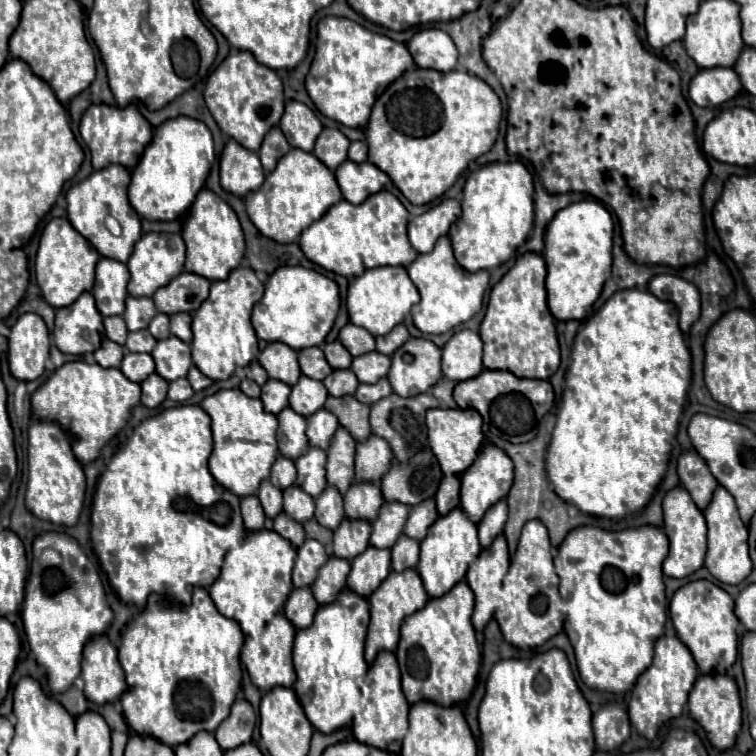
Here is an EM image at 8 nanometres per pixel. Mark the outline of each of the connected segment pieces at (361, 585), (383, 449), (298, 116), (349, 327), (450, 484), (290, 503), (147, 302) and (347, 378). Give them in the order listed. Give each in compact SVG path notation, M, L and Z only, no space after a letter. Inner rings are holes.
M367 546L365 552L351 560L351 574L347 576L347 586L359 596L367 598L387 578L391 572L391 550Z
M371 434L365 442L357 444L355 454L355 478L361 482L377 482L389 470L393 452L387 446L387 440Z
M297 100L287 102L283 118L279 122L279 128L283 130L287 142L293 148L301 148L305 152L313 150L315 140L323 130L315 112L309 106L305 106L303 102L297 102Z
M345 324L339 332L339 340L343 342L343 346L351 352L351 356L361 356L365 352L375 350L375 338L361 326L355 324Z
M447 474L443 476L443 482L439 484L439 490L435 494L437 510L439 514L447 514L447 510L453 510L459 506L459 476Z
M293 484L287 490L283 490L283 512L287 516L295 518L297 522L305 522L305 520L313 518L315 502L305 490L301 490L297 484Z
M127 296L123 318L125 318L129 330L147 328L155 314L157 314L157 310L155 310L153 298L147 298L147 296Z
M333 370L323 380L323 384L331 396L345 396L345 394L355 394L359 380L351 370Z

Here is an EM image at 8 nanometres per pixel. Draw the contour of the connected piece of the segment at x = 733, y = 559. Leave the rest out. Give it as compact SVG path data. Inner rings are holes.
M717 486L711 506L703 510L705 520L707 520L707 556L705 556L705 566L707 570L723 584L739 584L745 580L753 568L751 558L749 558L749 548L747 548L747 528L739 518L737 506L733 496L723 488Z

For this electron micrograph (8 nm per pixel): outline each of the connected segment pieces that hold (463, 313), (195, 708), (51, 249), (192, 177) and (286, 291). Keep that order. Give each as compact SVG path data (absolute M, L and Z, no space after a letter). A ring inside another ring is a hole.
M441 236L427 256L417 256L411 266L407 268L413 284L417 286L421 300L411 308L411 316L415 326L425 334L443 334L457 324L467 322L471 316L475 316L483 306L483 296L489 286L489 272L479 270L479 274L467 274L453 256L451 242L447 236Z
M197 586L189 606L171 604L153 594L139 616L127 624L119 648L119 662L127 682L127 690L121 694L121 706L129 728L137 734L149 734L169 746L183 744L201 730L213 732L227 718L241 686L239 650L243 642L245 636L241 626L217 612L207 588Z
M53 218L41 234L35 260L37 284L47 304L53 308L69 306L81 292L91 290L95 282L95 264L99 258L101 256L95 250L95 246L91 246L91 242L87 242L87 238L83 238L71 226L71 222L67 222L67 218Z
M177 116L155 128L153 140L147 144L143 158L131 170L129 202L141 218L177 220L187 214L195 194L205 186L213 162L213 138L205 122Z
M281 266L265 282L265 296L255 304L251 322L261 340L279 340L295 350L321 346L337 318L339 304L341 300L335 280L303 266Z

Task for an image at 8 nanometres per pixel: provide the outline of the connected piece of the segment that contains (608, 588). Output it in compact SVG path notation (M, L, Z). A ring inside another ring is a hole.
M651 524L619 532L609 532L597 526L579 526L573 528L559 546L559 554L553 557L553 570L559 576L557 590L561 602L565 604L564 632L575 648L581 680L589 688L615 694L627 692L639 674L643 674L643 670L651 664L653 642L663 634L667 620L667 596L661 572L667 552L669 540L665 532Z

